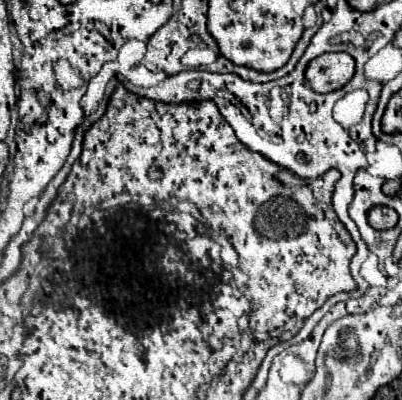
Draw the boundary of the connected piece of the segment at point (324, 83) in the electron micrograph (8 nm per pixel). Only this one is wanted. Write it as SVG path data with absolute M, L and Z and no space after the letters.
M323 53L309 61L305 69L305 77L317 93L329 93L345 87L351 73L355 73L355 61L349 53Z

